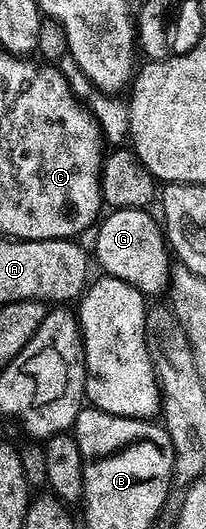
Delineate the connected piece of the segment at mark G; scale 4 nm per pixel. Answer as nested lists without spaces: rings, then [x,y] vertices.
[[[120,207],[111,210],[97,224],[96,232],[98,236],[94,239],[94,251],[92,247],[92,255],[103,268],[101,269],[105,274],[116,277],[120,281],[128,281],[128,285],[132,285],[136,290],[141,291],[147,297],[153,297],[167,290],[170,285],[170,269],[172,264],[172,251],[168,246],[166,236],[164,234],[164,227],[157,218],[150,216],[149,210],[141,207]]]

